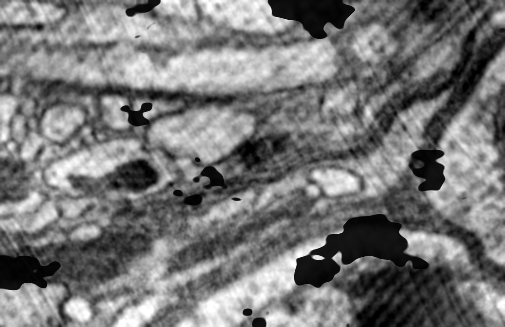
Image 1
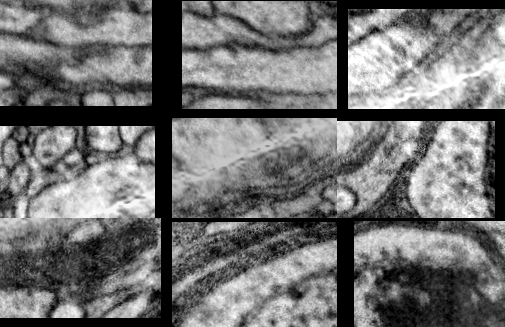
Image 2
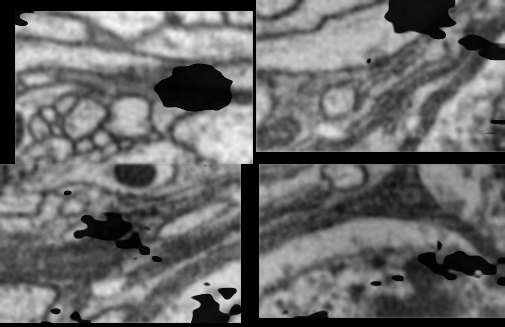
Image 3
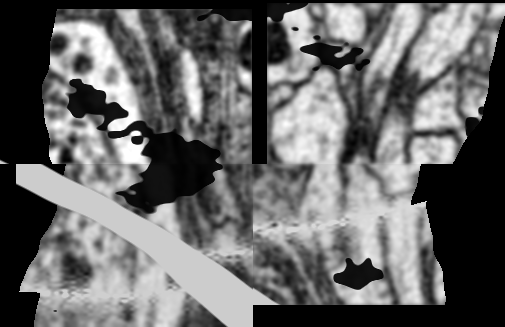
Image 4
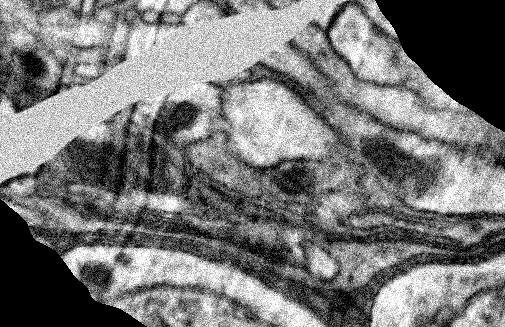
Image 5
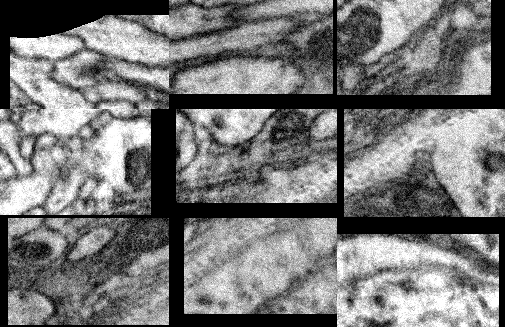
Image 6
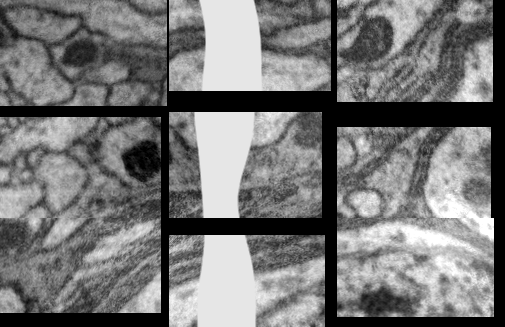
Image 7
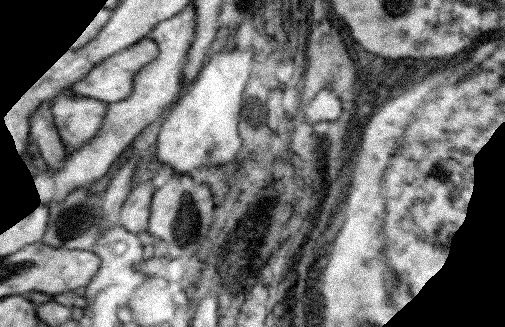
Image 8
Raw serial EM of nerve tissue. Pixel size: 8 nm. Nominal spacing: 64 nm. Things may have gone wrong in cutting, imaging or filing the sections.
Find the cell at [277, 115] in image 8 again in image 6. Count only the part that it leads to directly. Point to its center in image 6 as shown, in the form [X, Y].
[330, 124]

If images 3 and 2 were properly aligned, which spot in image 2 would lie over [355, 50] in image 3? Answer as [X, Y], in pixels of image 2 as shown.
[361, 80]

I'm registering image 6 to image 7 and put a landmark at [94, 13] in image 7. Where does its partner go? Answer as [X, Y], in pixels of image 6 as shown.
[102, 34]

